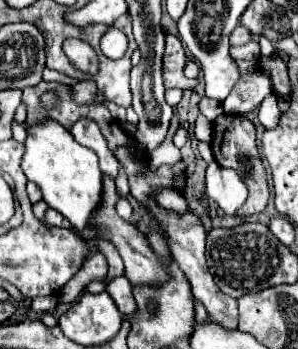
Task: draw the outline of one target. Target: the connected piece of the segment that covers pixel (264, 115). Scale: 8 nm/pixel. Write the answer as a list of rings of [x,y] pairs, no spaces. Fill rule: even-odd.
[[[269,95],[261,107],[259,107],[259,121],[265,129],[275,129],[279,125],[279,119],[281,119],[281,109],[277,105],[277,97],[275,95]]]

